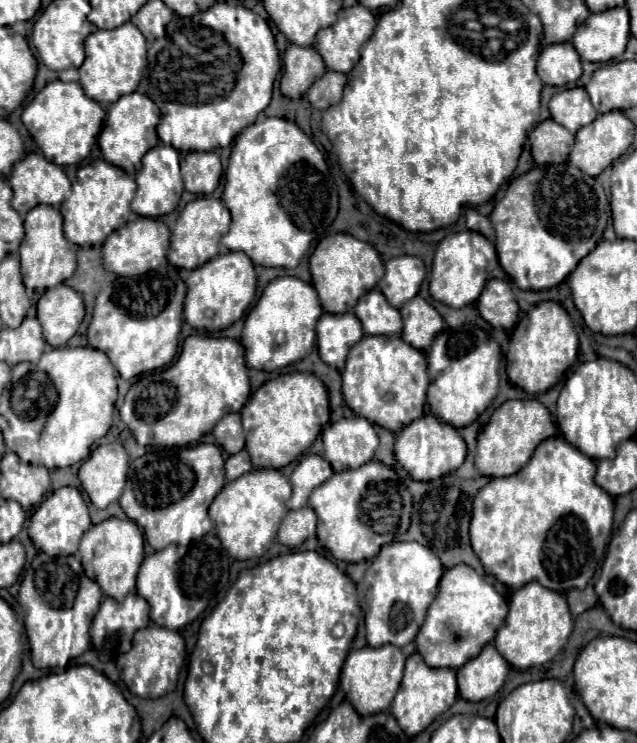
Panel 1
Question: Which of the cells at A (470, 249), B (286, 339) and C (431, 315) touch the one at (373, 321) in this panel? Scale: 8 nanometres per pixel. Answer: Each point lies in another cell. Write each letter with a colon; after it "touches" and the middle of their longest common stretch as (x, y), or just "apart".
A: apart
B: apart
C: touches (402, 320)

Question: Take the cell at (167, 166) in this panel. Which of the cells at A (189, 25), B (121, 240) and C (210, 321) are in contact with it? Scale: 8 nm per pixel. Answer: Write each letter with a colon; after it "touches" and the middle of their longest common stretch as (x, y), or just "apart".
A: touches (171, 146)
B: touches (147, 216)
C: apart

